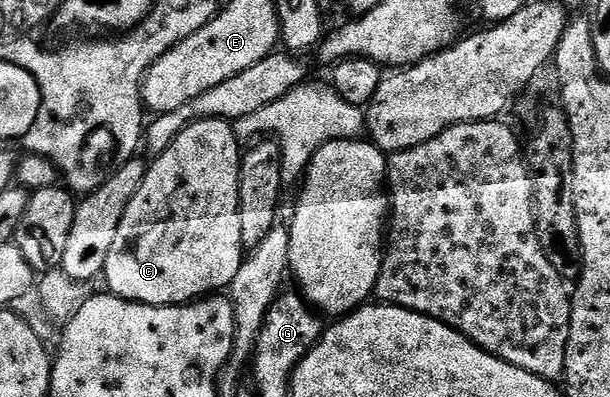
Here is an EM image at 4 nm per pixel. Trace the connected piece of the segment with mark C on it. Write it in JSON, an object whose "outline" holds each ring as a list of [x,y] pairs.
{"outline":[[[194,121],[192,125],[185,127],[163,153],[160,153],[150,162],[147,173],[144,175],[140,189],[133,195],[128,209],[117,228],[117,237],[110,248],[108,258],[105,261],[102,276],[107,277],[106,288],[114,296],[126,301],[136,301],[138,305],[185,305],[192,301],[198,301],[208,295],[218,294],[226,290],[233,283],[237,271],[243,265],[245,250],[241,241],[240,216],[238,215],[238,189],[239,168],[241,160],[240,138],[237,136],[230,121]]]}

